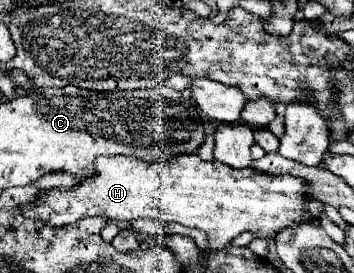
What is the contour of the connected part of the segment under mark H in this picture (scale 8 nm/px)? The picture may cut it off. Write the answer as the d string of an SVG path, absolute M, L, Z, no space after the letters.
M124 154L96 160L96 174L78 182L72 190L50 190L34 202L22 204L20 214L42 220L48 226L68 226L86 216L104 216L116 222L138 218L178 222L208 234L208 250L228 246L238 234L250 230L258 238L272 238L276 232L298 222L312 220L302 208L306 198L304 182L288 174L264 174L252 168L232 168L222 162L204 162L198 154L180 154L176 162L154 166Z

